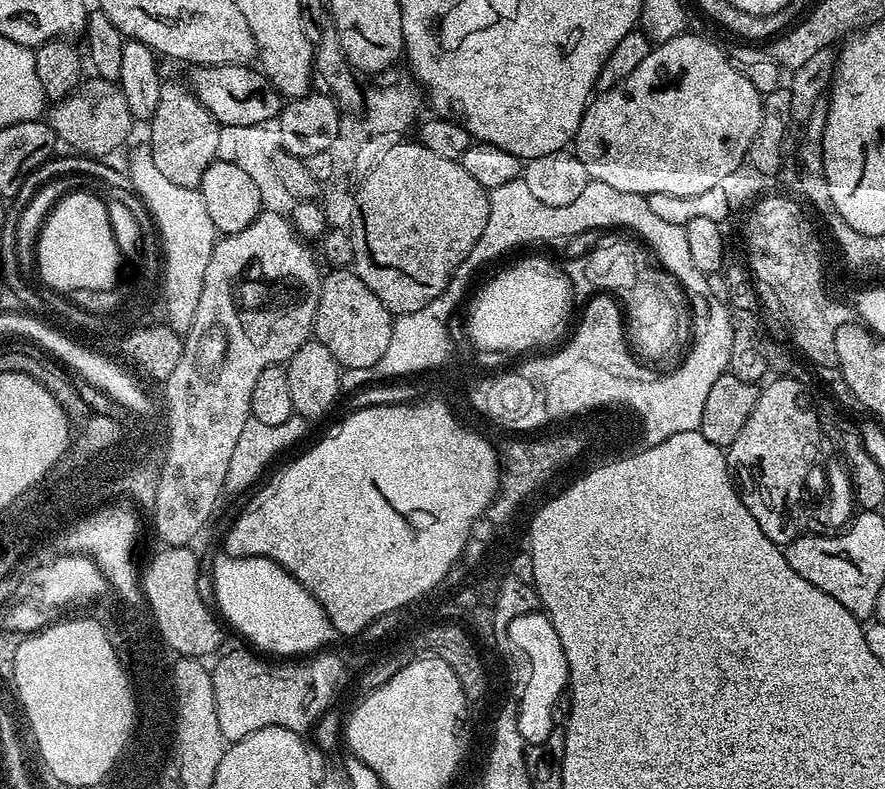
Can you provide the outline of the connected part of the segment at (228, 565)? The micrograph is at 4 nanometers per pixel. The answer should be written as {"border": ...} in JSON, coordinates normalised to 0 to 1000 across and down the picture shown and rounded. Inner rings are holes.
{"border":[[[246,702],[240,717],[245,772],[255,788],[258,786],[284,811],[286,820],[307,829],[341,831],[383,810],[383,801],[373,788],[366,769],[349,753],[336,731],[322,724],[316,715],[298,705]]]}

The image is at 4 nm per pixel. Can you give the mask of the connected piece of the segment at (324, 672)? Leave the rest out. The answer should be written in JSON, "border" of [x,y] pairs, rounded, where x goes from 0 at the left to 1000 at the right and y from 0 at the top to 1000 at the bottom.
{"border":[[[288,825],[282,826],[258,826],[249,838],[245,839],[244,847],[238,848],[240,863],[242,864],[242,895],[246,900],[246,920],[251,920],[251,930],[254,939],[266,940],[278,935],[282,930],[287,930],[287,925],[296,925],[297,923],[304,923],[305,920],[319,920],[323,925],[332,925],[340,930],[347,929],[357,918],[363,907],[372,901],[373,894],[371,892],[375,887],[375,881],[380,877],[380,871],[384,867],[384,857],[386,858],[386,838],[380,831],[362,831],[366,829],[353,829],[347,834],[336,835],[336,842],[302,842],[298,837],[293,837]]]}

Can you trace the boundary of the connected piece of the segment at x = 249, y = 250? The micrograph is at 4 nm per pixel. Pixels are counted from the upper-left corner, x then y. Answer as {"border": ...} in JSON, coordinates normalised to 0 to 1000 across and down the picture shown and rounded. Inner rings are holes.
{"border":[[[296,266],[278,286],[278,292],[269,292],[269,297],[259,299],[250,298],[245,303],[242,317],[237,322],[237,333],[233,336],[233,347],[228,352],[228,373],[224,378],[224,393],[219,393],[219,408],[215,418],[207,427],[207,439],[205,454],[201,464],[193,470],[190,482],[184,483],[185,512],[190,516],[190,588],[180,589],[180,605],[177,629],[174,638],[176,646],[176,674],[181,678],[181,689],[185,692],[212,692],[218,687],[217,683],[225,677],[231,669],[231,663],[240,654],[240,648],[244,644],[244,632],[251,629],[253,624],[253,612],[255,611],[255,596],[260,596],[260,579],[264,575],[264,564],[269,561],[269,554],[273,550],[273,540],[285,526],[282,515],[282,499],[287,499],[287,484],[292,484],[292,474],[305,464],[315,461],[324,463],[325,456],[331,451],[339,440],[354,430],[355,422],[353,409],[359,393],[359,373],[362,371],[362,356],[364,343],[357,336],[357,324],[347,314],[349,312],[338,295],[331,289],[329,278],[316,269],[303,269]]]}

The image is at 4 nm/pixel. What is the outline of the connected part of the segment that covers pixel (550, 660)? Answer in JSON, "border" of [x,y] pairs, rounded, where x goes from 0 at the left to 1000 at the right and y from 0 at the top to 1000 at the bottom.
{"border":[[[607,773],[584,781],[573,793],[576,820],[582,828],[592,831],[598,847],[597,859],[586,878],[585,928],[600,944],[612,946],[623,933],[626,923],[624,905],[628,887],[638,878],[642,868],[642,840],[634,810],[626,800],[617,776]]]}

